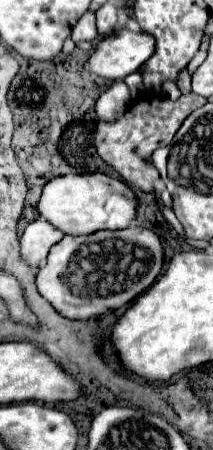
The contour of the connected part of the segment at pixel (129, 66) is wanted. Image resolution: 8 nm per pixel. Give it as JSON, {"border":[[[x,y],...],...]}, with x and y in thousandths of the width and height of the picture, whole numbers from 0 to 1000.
{"border":[[[563,64],[488,82],[413,122],[404,140],[423,162],[507,180],[554,180],[638,162],[714,113],[723,87],[704,78]]]}

